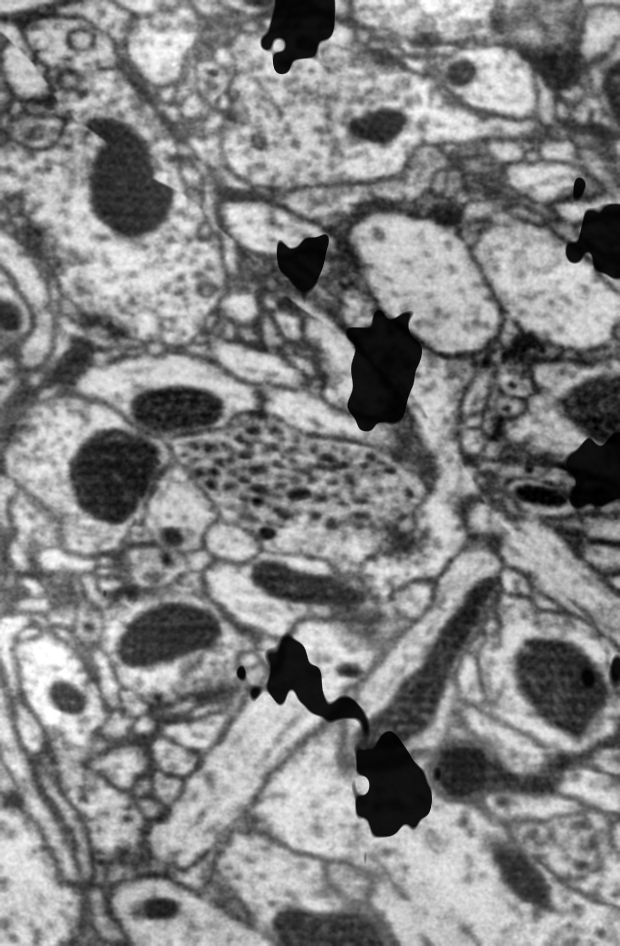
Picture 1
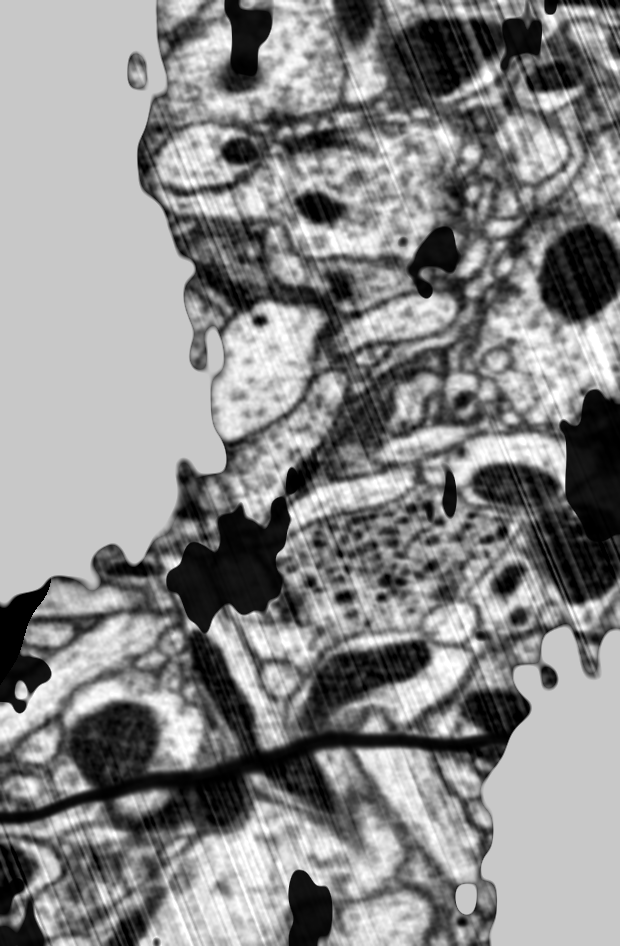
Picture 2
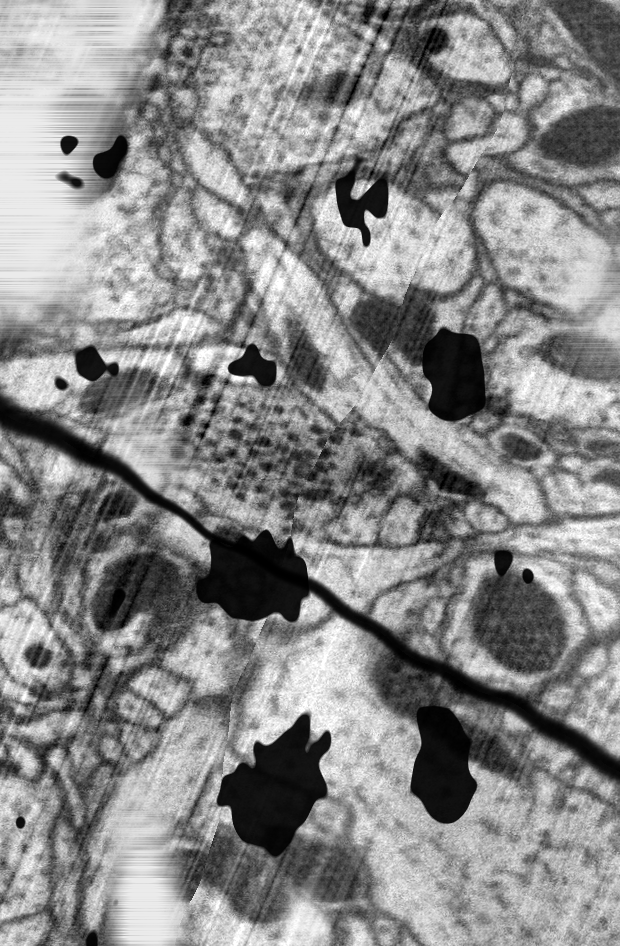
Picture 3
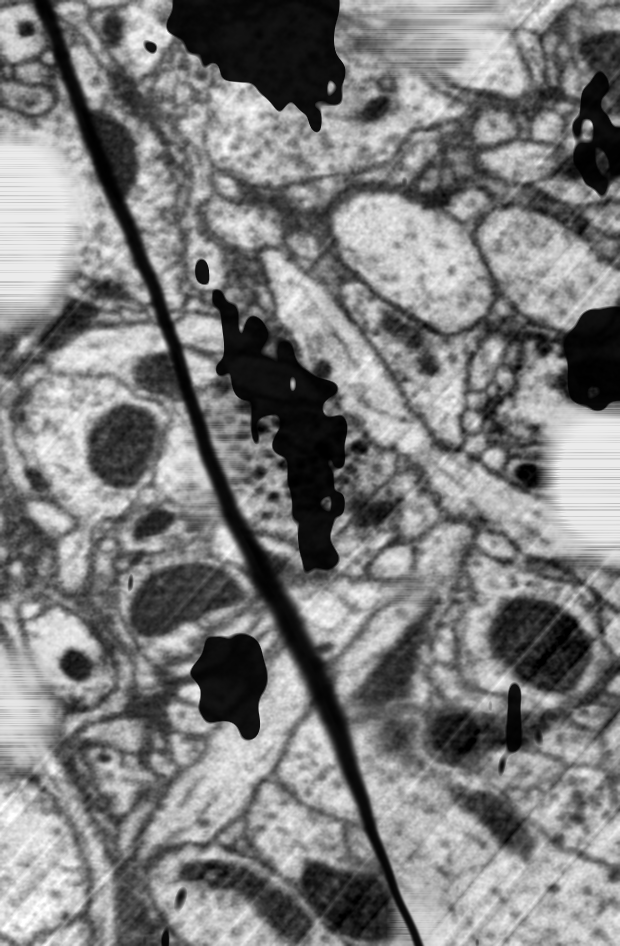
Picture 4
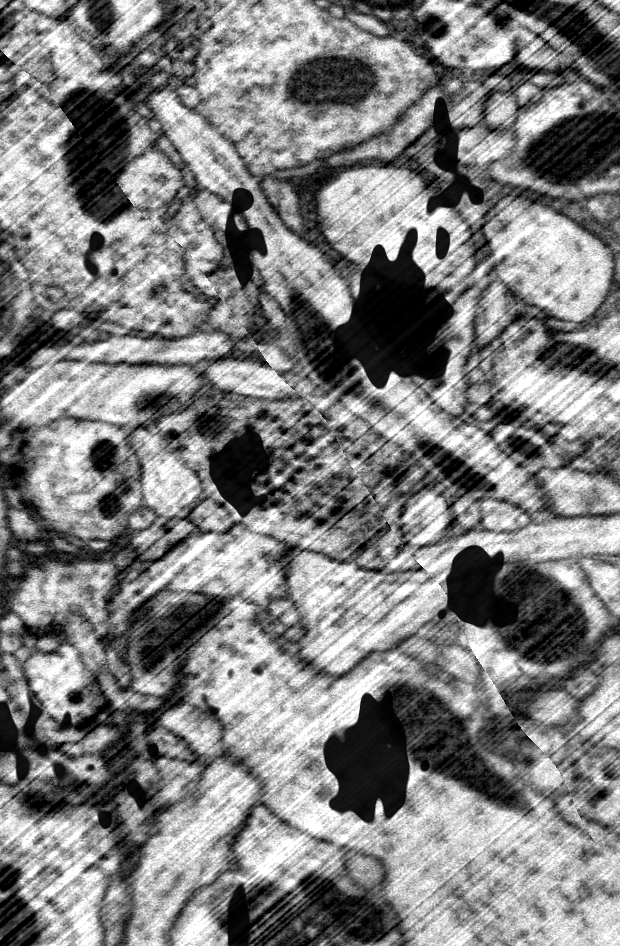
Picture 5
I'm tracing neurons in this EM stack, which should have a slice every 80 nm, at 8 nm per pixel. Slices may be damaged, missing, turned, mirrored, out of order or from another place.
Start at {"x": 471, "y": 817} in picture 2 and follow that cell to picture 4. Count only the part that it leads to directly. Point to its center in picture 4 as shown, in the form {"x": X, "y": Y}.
{"x": 182, "y": 717}

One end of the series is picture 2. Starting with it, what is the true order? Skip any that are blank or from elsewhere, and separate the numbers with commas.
2, 1, 4, 3, 5

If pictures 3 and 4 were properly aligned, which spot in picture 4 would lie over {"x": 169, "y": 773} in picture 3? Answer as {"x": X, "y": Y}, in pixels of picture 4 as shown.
{"x": 214, "y": 779}

